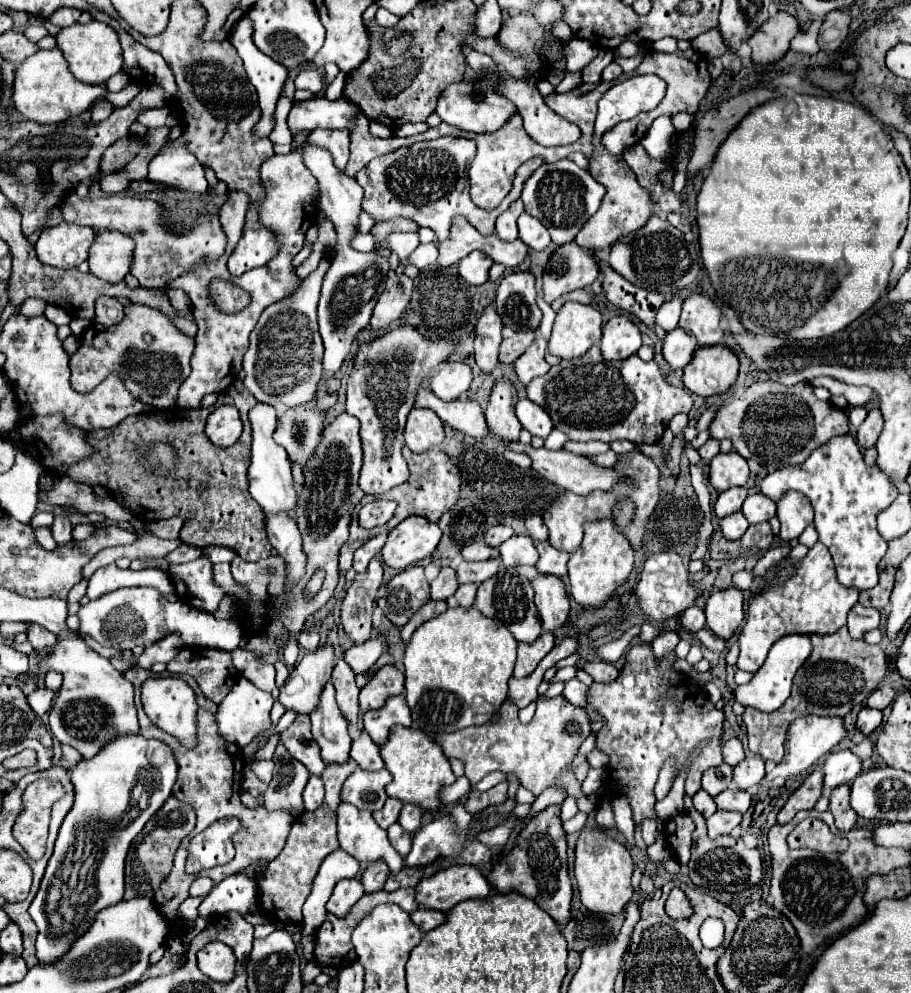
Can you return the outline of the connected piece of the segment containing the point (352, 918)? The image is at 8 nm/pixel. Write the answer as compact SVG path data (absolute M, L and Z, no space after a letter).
M399 888L395 892L385 892L385 890L379 890L379 892L373 892L373 894L365 894L353 908L351 912L345 916L345 918L337 918L333 914L327 914L325 922L317 928L317 934L315 934L315 960L321 964L321 966L333 966L333 968L345 968L349 964L355 962L355 950L353 950L353 944L351 944L351 932L353 928L357 926L357 920L363 918L367 912L371 912L375 906L379 904L385 904L385 902L391 902L391 904L397 904L401 906L405 912L413 912L417 910L419 906L415 904L415 890L413 888Z

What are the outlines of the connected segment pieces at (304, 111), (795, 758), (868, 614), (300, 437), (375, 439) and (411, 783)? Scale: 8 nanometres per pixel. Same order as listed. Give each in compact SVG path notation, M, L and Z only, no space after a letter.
M313 98L307 102L295 102L289 112L289 128L293 134L301 130L317 130L317 128L347 128L355 126L357 106L347 100L327 100Z
M805 716L795 720L789 726L787 732L787 740L785 740L785 758L781 764L777 764L771 774L773 776L783 776L783 778L791 778L797 776L801 772L805 772L809 766L813 766L821 756L825 756L833 746L837 746L841 742L841 738L845 736L845 726L841 718L833 718L833 716Z
M855 604L849 612L849 618L847 618L847 628L849 628L851 638L859 640L865 632L869 632L873 628L879 628L879 618L881 618L879 610Z
M313 402L307 406L283 410L285 412L279 414L279 426L273 438L287 450L291 460L305 464L307 458L315 452L325 412L317 412Z
M409 324L359 346L355 368L347 382L347 412L361 422L363 468L359 486L365 494L381 496L407 480L409 470L401 454L405 418L413 408L419 384L425 382L431 368L443 362L455 348L457 340L427 340Z
M395 726L389 732L389 740L381 748L385 768L391 772L393 780L387 784L387 796L399 798L403 802L419 804L425 810L439 808L439 790L455 782L451 764L439 748L423 730L413 730L405 726Z

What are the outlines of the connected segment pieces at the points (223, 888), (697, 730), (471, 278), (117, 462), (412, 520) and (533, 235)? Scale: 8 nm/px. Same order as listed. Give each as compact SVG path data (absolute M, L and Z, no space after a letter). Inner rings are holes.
M235 874L213 886L213 890L203 898L199 906L199 916L207 922L231 910L245 916L255 900L257 900L255 884L245 874Z
M637 644L627 650L627 660L617 680L609 684L593 684L589 688L589 704L605 718L605 725L597 733L596 747L609 756L609 762L603 782L605 796L595 806L595 822L605 830L615 828L611 806L613 796L627 796L633 810L633 822L637 826L641 826L645 818L655 818L653 788L659 770L667 760L675 760L675 774L679 776L689 764L691 754L697 748L701 750L687 770L687 796L693 796L701 788L701 776L707 768L723 762L723 710L717 710L689 676L673 668L675 660L675 652L667 652L661 660L657 660L651 644Z
M475 250L459 262L459 274L467 284L479 286L479 284L485 284L489 280L491 264L493 264L493 260L489 256Z
M233 386L219 394L215 406L231 404L239 408L243 420L241 438L229 446L219 448L205 438L203 420L209 416L211 408L169 408L131 416L131 422L121 422L113 430L93 430L89 432L89 442L95 446L95 454L87 462L87 472L93 480L103 482L109 492L117 494L115 499L121 506L131 510L131 514L143 522L165 520L173 516L183 516L189 522L183 524L183 542L207 548L207 546L227 546L237 552L243 560L261 560L271 554L271 544L265 534L263 510L247 492L247 468L251 452L251 424L247 412L257 404L249 392L237 392ZM143 418L143 426L141 426ZM143 428L143 434L141 434ZM155 440L175 444L179 462L173 476L157 478L141 466L141 454Z
M409 516L389 532L383 546L383 562L395 570L405 570L407 566L431 556L439 540L441 530L437 524L421 516Z
M523 212L523 214L519 216L519 222L517 222L517 224L519 224L519 238L521 238L529 248L533 248L533 250L543 250L543 248L549 246L551 236L549 236L547 228L545 228L537 218L533 218L531 214Z

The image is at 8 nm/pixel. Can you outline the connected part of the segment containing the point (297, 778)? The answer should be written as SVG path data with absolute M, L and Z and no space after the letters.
M281 744L273 756L275 770L269 790L265 792L265 808L267 810L297 810L303 812L303 788L309 780L307 768L295 760Z

